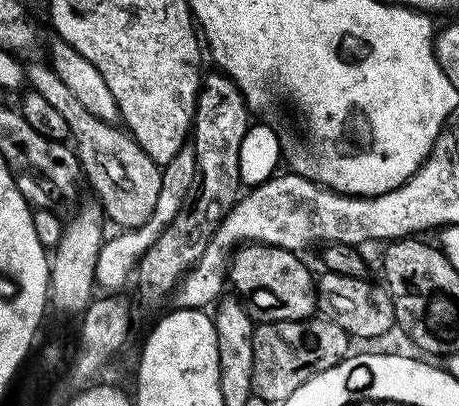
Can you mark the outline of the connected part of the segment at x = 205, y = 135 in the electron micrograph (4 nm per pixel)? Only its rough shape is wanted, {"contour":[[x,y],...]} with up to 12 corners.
{"contour":[[223,71],[194,106],[198,177],[136,269],[156,307],[240,199],[247,97]]}

